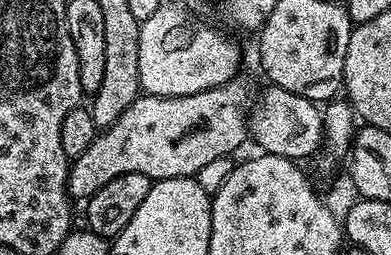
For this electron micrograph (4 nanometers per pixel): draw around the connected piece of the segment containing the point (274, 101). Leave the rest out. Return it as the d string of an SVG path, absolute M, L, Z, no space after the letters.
M270 84L269 89L261 93L261 98L252 102L249 111L249 137L265 153L270 153L273 159L301 159L297 157L312 158L321 148L323 135L323 119L318 102L303 99L303 95L295 95L291 91L283 91L283 87Z

